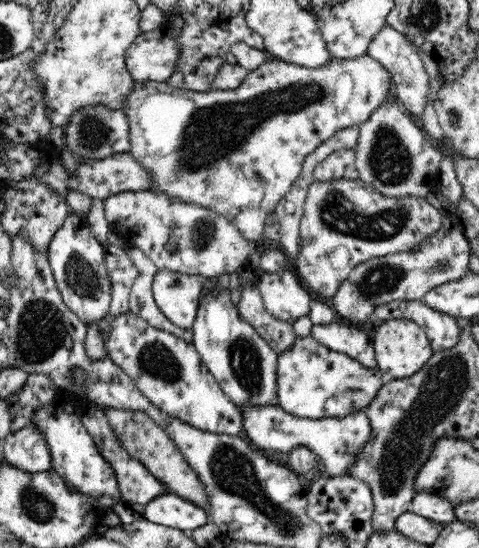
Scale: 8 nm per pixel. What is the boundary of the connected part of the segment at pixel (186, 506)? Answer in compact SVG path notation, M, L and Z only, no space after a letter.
M161 493L145 504L144 519L177 530L195 530L208 522L209 514L173 493Z

